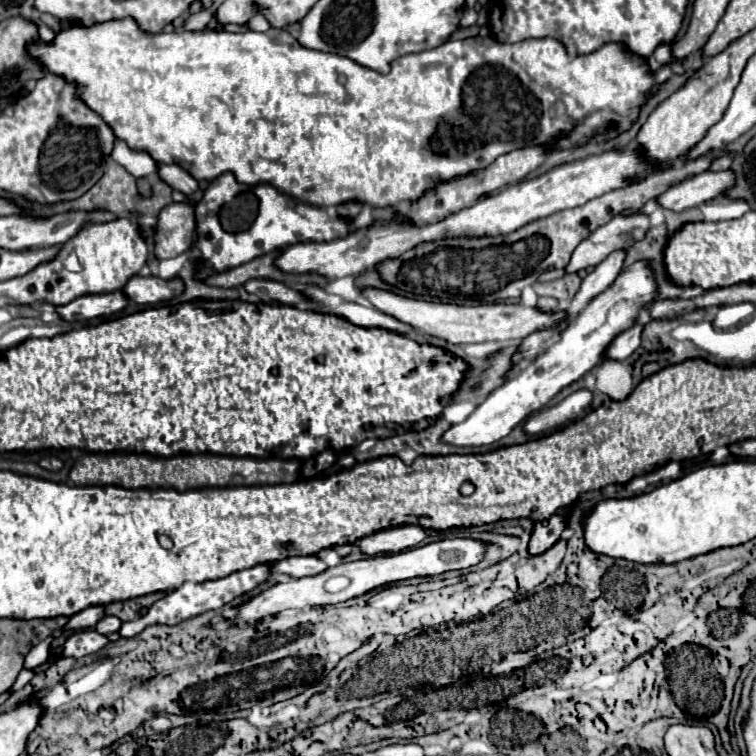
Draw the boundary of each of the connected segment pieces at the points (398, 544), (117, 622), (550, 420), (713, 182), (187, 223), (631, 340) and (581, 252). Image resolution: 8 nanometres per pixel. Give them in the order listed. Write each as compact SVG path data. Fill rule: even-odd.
M401 525L401 527L375 531L373 535L359 539L357 545L365 555L373 557L373 555L407 551L411 547L417 547L425 537L427 537L427 531L421 525Z
M103 617L97 625L95 625L95 631L97 633L103 633L103 635L111 635L115 631L121 629L121 619L119 617Z
M579 389L579 391L571 393L569 397L565 397L561 403L533 413L523 423L523 431L529 435L539 435L539 433L563 427L563 425L579 419L581 415L585 415L591 401L593 401L593 393L589 389Z
M727 169L727 171L705 171L705 173L689 177L683 183L667 189L657 199L665 209L683 211L689 207L699 207L699 205L719 197L727 189L735 187L735 183L737 183L737 175L733 175L731 169Z
M191 201L171 203L159 213L155 235L155 255L159 259L177 257L195 243L193 207Z
M633 325L631 329L623 331L621 335L617 335L611 345L607 347L605 351L605 357L609 359L617 359L617 361L623 361L627 359L641 343L641 333L643 333L643 325Z
M645 213L615 215L609 223L595 229L583 239L571 255L567 273L579 273L587 267L599 265L609 253L617 249L629 249L637 241L645 239L649 231L649 217Z

